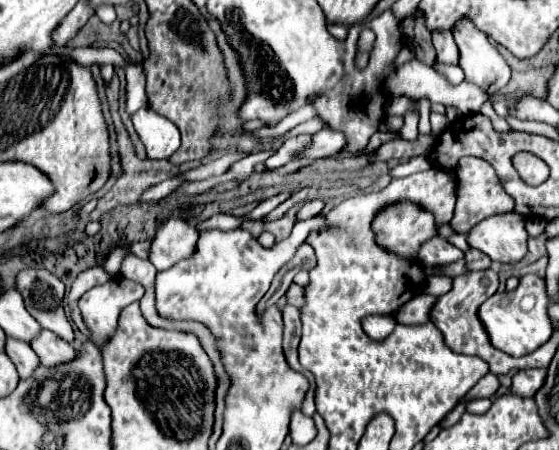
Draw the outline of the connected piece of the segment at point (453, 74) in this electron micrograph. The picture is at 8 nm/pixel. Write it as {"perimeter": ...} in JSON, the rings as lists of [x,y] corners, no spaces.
{"perimeter":[[[435,63],[435,69],[443,75],[447,75],[447,79],[451,81],[453,85],[458,85],[465,79],[465,75],[461,67],[455,67],[455,65],[443,65],[443,63]]]}

